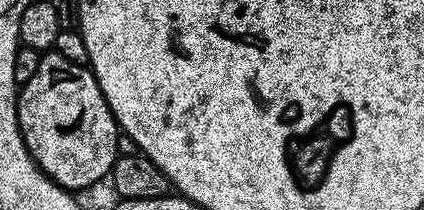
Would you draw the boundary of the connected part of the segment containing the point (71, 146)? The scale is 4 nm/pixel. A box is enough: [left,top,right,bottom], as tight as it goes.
[16,50,119,194]

